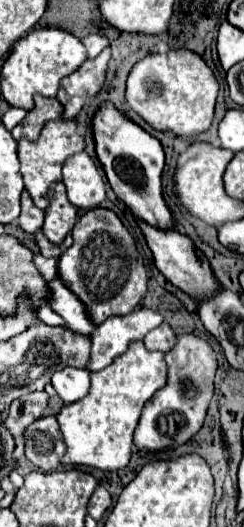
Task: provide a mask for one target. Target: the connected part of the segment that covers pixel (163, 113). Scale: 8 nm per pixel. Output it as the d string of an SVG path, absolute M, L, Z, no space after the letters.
M169 50L165 54L149 54L143 60L139 60L129 78L127 78L127 104L153 128L159 132L171 132L173 136L199 136L205 130L209 130L213 122L215 112L215 100L217 100L219 84L211 72L211 68L205 64L201 56L197 56L191 50Z

